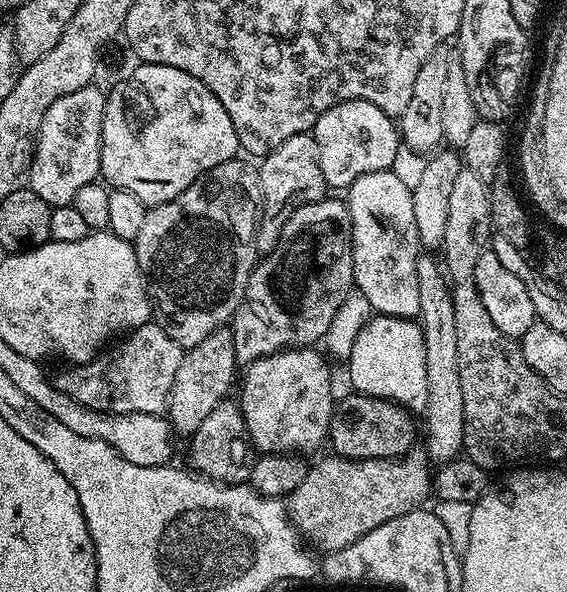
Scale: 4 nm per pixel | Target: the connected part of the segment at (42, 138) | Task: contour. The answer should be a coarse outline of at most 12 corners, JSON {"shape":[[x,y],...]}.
{"shape":[[107,94],[53,100],[29,189],[72,205],[100,177]]}

